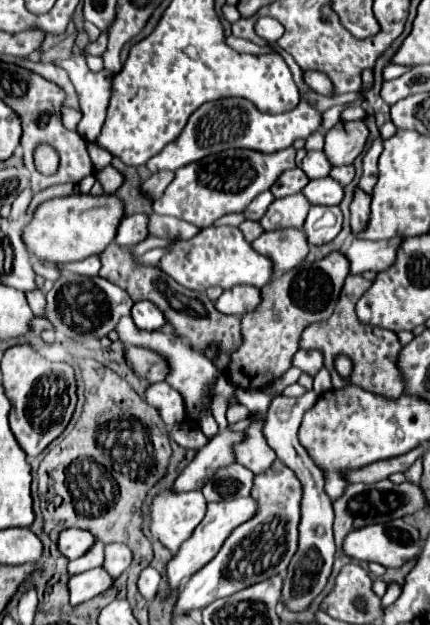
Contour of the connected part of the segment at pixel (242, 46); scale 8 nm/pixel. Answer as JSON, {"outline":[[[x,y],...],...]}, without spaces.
{"outline":[[[226,37],[226,43],[238,51],[238,53],[252,53],[252,55],[260,55],[260,53],[272,53],[272,49],[266,49],[266,47],[258,47],[254,45],[252,41],[246,41],[246,39],[238,39],[238,37]]]}

